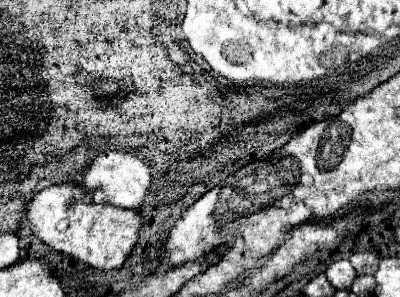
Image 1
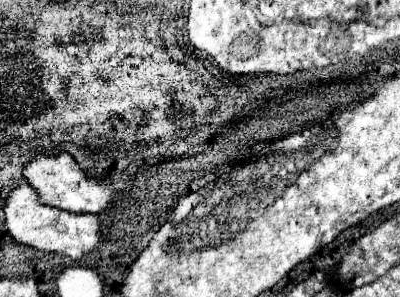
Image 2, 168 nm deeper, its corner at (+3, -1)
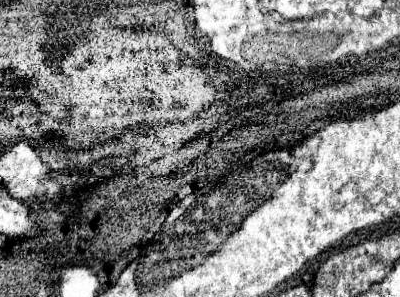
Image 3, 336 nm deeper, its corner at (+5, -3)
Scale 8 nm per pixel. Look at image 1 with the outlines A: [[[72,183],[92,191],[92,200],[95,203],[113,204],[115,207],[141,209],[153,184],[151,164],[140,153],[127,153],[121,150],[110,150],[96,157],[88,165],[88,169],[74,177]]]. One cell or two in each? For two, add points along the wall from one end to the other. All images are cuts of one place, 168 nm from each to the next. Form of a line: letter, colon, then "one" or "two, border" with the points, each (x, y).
A: one

